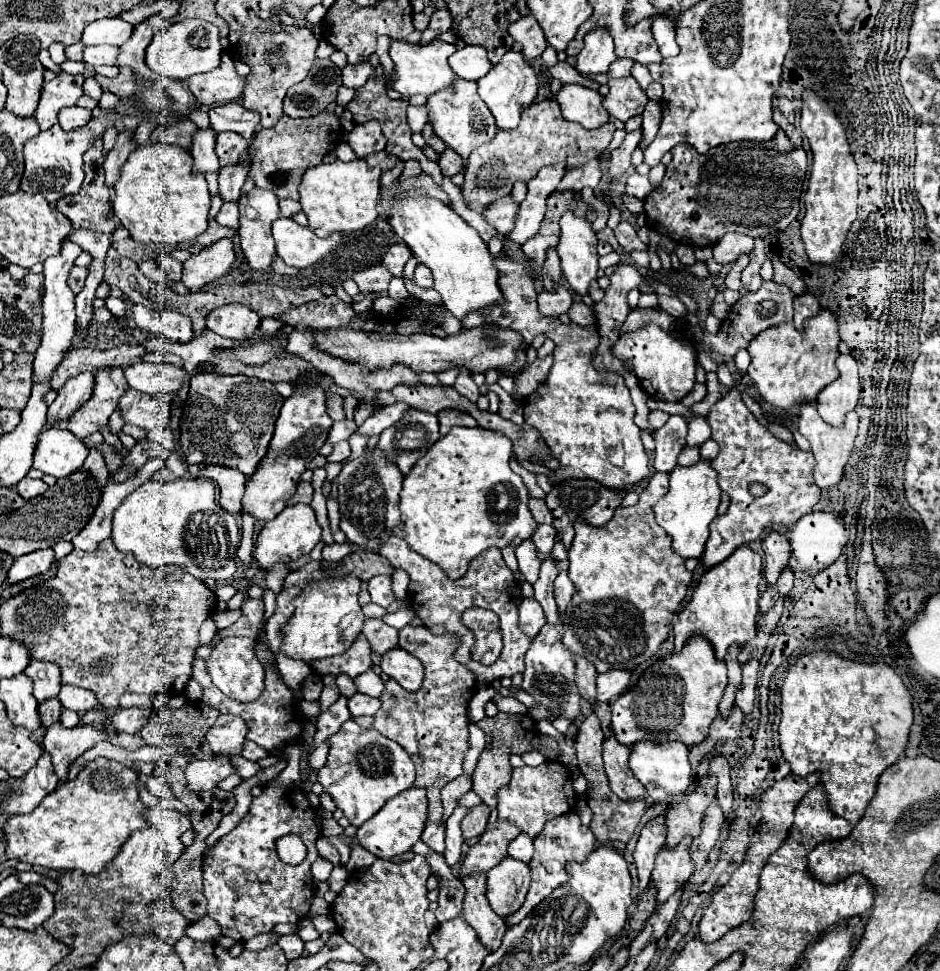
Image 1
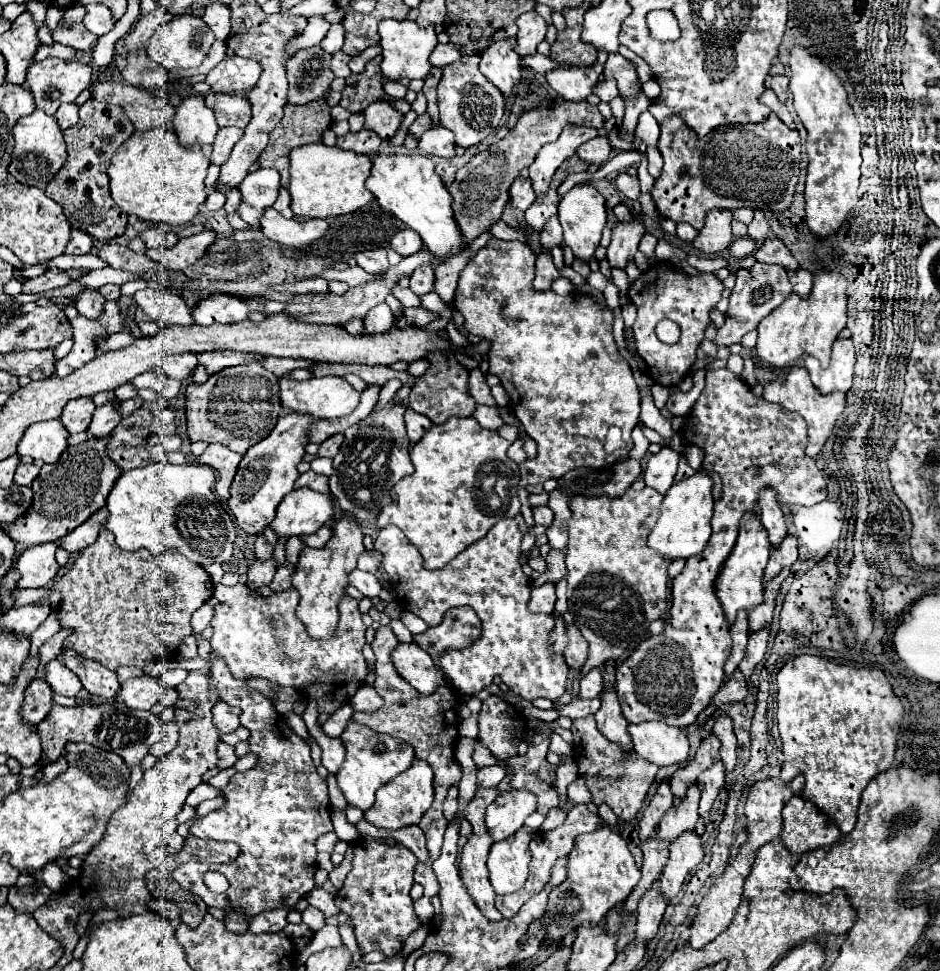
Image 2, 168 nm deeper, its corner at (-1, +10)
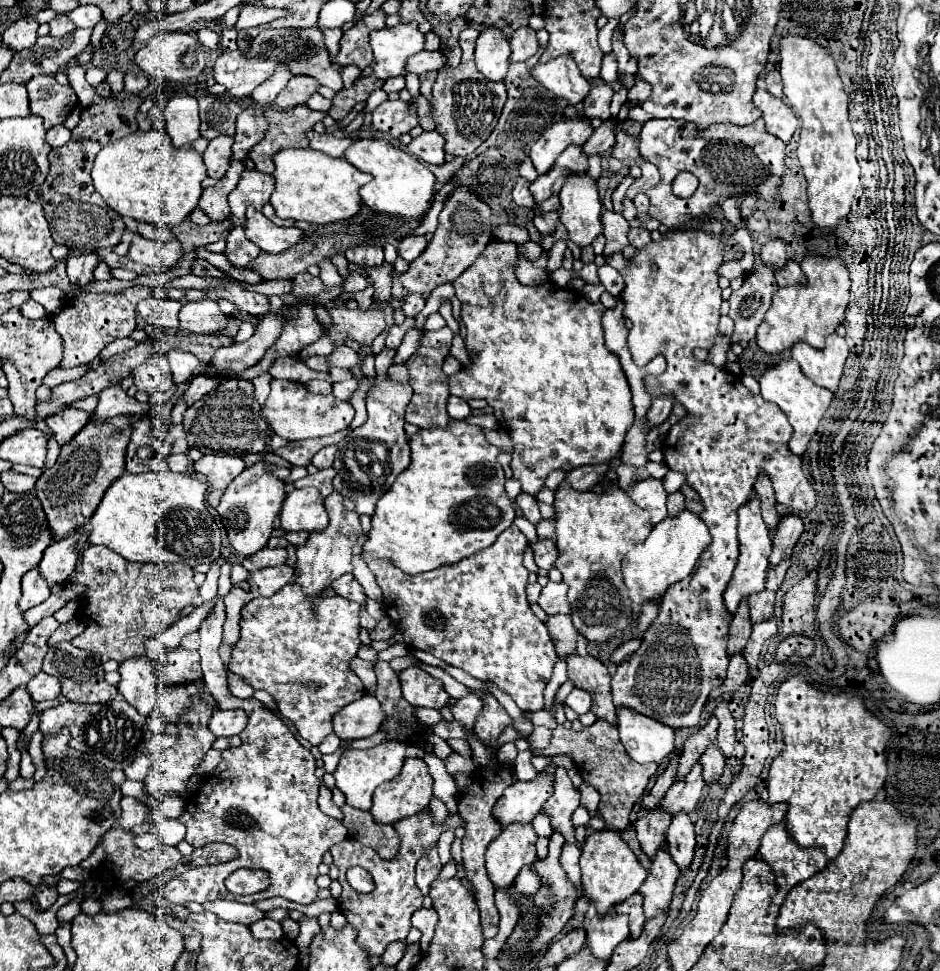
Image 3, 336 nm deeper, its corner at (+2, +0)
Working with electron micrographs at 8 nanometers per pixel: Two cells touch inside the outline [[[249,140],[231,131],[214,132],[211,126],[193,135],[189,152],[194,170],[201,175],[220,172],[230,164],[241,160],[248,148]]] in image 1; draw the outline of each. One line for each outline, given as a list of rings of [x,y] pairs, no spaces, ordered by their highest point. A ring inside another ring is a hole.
[[[211,126],[193,135],[189,149],[194,162],[194,170],[201,175],[220,172],[220,160],[215,153],[215,132]]]
[[[231,131],[215,132],[215,153],[221,168],[241,160],[248,148],[249,140]]]

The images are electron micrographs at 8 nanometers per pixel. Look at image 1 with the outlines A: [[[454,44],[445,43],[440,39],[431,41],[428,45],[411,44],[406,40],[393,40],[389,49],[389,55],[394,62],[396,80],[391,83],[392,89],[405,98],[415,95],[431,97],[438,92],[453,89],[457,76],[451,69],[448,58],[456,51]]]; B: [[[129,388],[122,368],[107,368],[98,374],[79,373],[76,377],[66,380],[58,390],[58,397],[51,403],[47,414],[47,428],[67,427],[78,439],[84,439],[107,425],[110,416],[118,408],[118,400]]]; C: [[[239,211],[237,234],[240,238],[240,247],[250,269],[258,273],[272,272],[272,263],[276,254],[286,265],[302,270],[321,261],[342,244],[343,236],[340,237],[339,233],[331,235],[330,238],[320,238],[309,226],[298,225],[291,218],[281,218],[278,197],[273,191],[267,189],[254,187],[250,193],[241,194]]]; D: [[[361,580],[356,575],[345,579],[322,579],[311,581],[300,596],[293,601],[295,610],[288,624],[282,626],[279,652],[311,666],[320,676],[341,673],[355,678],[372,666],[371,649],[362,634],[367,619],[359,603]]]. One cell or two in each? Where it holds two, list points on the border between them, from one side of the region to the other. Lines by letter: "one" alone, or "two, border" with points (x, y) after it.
A: one
B: two, border (95, 374), (93, 390), (89, 398), (67, 421), (66, 426)
C: two, border (280, 218), (270, 228), (274, 248), (277, 253)
D: two, border (361, 634), (340, 654), (314, 660), (311, 665)

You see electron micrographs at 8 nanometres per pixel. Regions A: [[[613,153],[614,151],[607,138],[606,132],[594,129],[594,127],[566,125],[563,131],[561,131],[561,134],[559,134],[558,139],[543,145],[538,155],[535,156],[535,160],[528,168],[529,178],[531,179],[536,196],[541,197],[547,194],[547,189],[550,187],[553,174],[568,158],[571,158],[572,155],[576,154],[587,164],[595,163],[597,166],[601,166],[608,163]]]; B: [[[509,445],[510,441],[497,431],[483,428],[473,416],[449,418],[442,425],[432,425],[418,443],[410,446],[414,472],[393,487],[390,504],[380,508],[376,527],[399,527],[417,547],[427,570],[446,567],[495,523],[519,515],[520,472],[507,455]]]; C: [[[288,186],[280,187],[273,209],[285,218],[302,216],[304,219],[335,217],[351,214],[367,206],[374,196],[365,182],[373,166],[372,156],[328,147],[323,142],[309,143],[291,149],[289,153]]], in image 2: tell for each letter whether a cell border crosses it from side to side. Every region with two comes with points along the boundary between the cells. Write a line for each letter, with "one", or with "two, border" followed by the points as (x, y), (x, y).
A: two, border (601, 132), (583, 142), (576, 149), (576, 153)
B: one
C: two, border (286, 187), (285, 189), (290, 196), (290, 210), (294, 214)

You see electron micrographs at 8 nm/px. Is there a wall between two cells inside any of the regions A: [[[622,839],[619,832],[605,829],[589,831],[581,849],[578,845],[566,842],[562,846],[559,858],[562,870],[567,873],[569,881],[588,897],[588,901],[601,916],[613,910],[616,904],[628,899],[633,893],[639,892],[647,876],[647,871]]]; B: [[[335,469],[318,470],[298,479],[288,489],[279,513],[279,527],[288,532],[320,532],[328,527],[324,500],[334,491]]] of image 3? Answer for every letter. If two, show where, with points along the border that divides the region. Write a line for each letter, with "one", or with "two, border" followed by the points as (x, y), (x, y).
A: two, border (581, 849), (578, 858), (580, 889)
B: two, border (291, 487), (313, 487), (323, 500)

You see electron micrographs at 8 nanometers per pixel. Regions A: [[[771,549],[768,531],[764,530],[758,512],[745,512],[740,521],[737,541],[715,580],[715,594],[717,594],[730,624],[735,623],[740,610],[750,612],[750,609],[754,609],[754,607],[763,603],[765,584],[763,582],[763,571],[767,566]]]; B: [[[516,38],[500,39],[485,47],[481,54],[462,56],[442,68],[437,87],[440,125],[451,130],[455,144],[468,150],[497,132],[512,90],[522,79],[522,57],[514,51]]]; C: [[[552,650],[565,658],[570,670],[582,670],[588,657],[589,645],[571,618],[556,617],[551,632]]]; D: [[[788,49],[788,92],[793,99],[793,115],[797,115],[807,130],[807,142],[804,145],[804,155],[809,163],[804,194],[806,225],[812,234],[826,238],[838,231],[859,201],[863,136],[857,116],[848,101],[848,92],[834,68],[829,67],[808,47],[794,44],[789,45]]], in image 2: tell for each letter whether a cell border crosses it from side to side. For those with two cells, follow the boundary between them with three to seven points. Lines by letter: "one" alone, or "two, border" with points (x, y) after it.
A: one
B: two, border (480, 54), (478, 69), (500, 90), (507, 102)
C: two, border (565, 618), (563, 623), (567, 641), (563, 652), (564, 655)
D: one

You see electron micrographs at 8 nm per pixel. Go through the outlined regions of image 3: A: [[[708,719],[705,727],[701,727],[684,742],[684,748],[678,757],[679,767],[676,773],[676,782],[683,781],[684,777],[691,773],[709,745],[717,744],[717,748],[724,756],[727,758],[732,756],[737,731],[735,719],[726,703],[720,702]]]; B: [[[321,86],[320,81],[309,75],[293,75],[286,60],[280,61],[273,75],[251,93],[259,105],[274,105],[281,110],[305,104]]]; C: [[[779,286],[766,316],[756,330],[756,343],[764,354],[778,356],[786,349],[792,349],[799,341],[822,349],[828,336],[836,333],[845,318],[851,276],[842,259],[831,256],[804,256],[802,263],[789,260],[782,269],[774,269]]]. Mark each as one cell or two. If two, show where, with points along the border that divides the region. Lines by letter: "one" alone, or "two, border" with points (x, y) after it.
A: two, border (712, 715), (718, 721), (715, 739), (717, 743)
B: two, border (293, 75), (277, 93), (272, 101), (273, 104)
C: two, border (801, 264), (800, 269), (803, 273), (804, 284), (779, 287)

